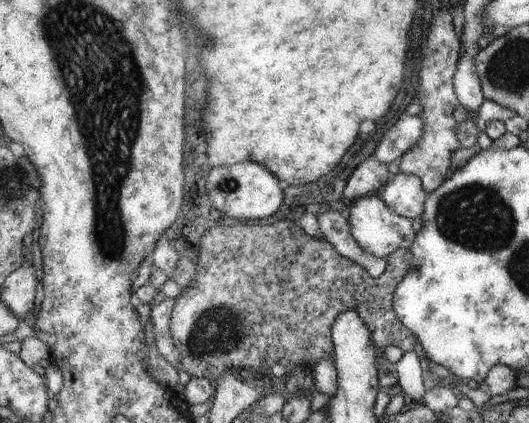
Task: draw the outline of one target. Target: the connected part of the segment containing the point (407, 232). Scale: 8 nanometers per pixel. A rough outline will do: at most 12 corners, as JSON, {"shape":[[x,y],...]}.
{"shape":[[371,194],[347,202],[354,241],[387,258],[410,249],[412,220]]}

